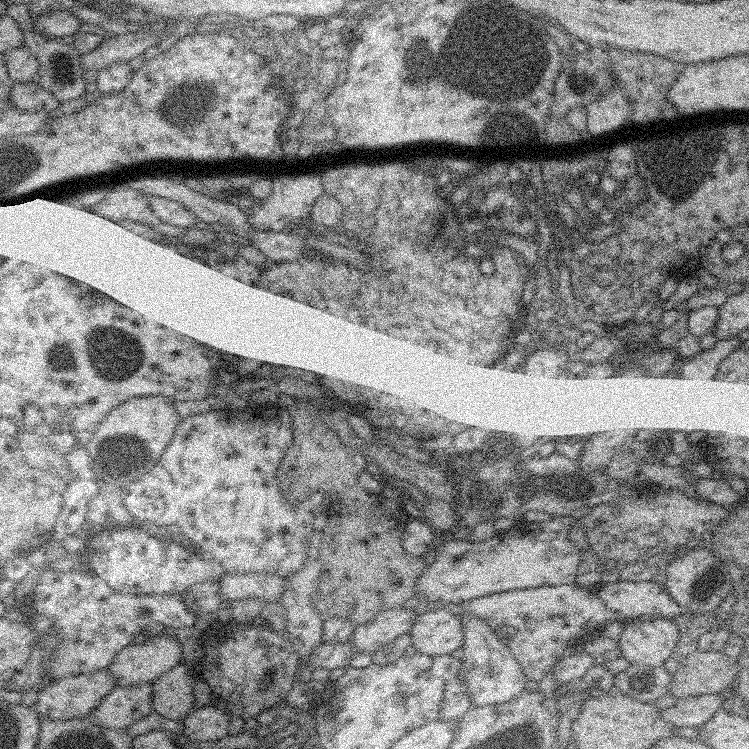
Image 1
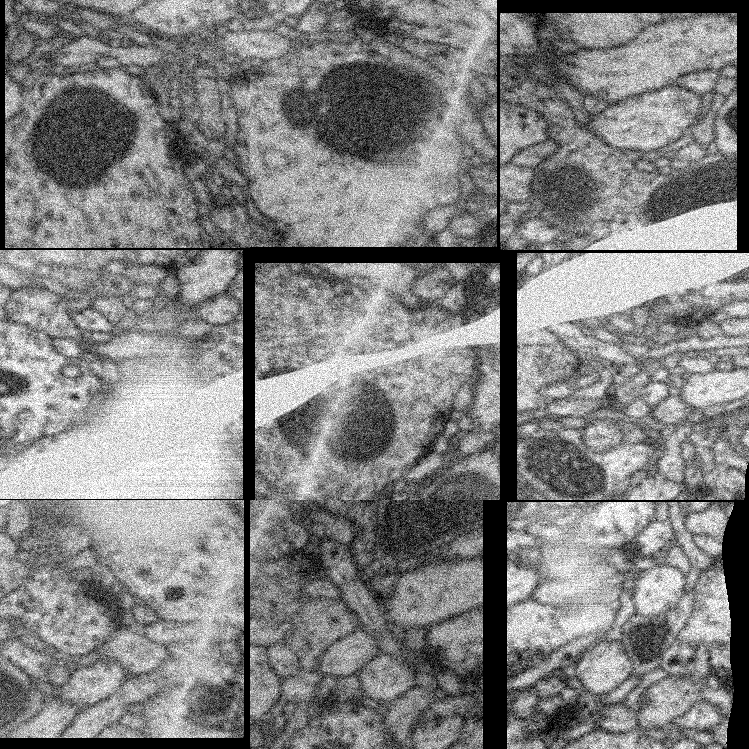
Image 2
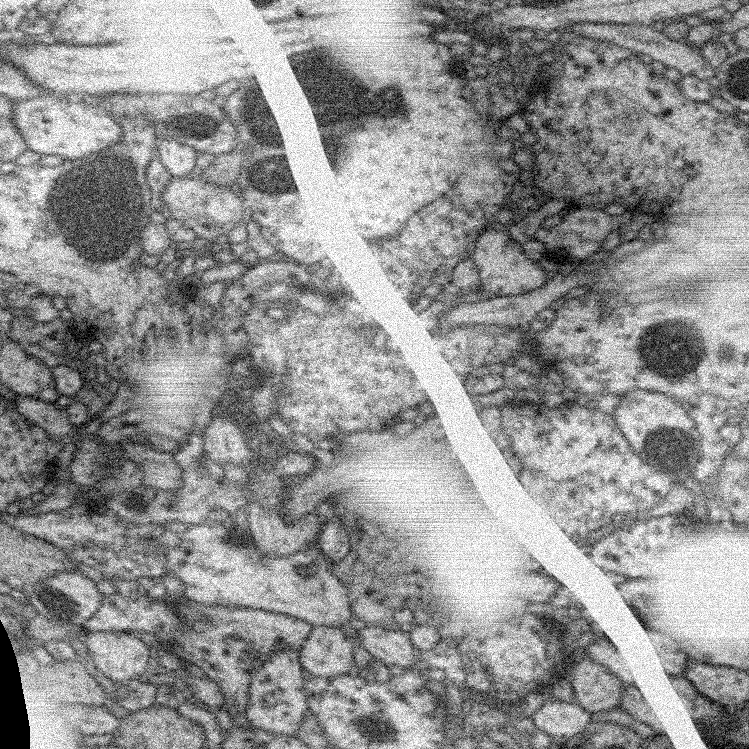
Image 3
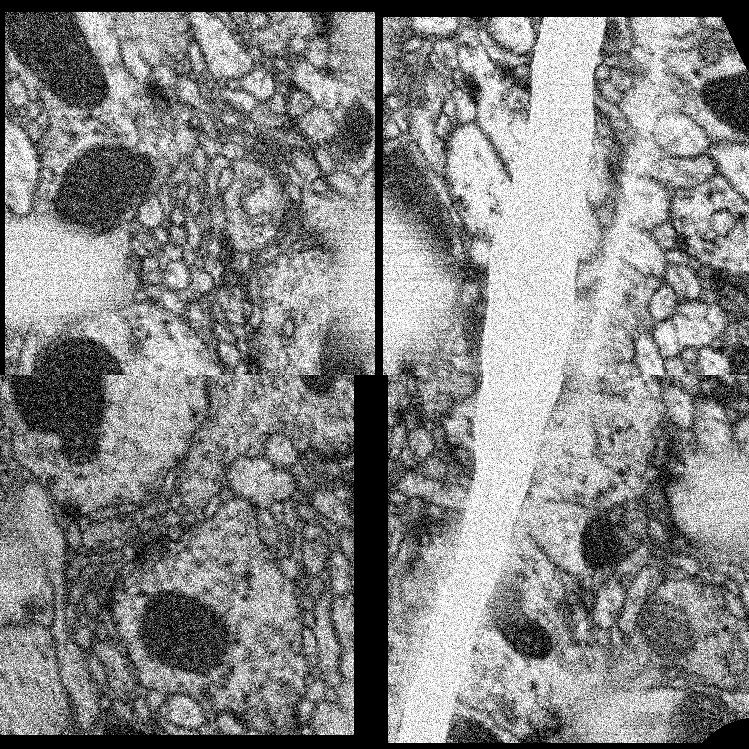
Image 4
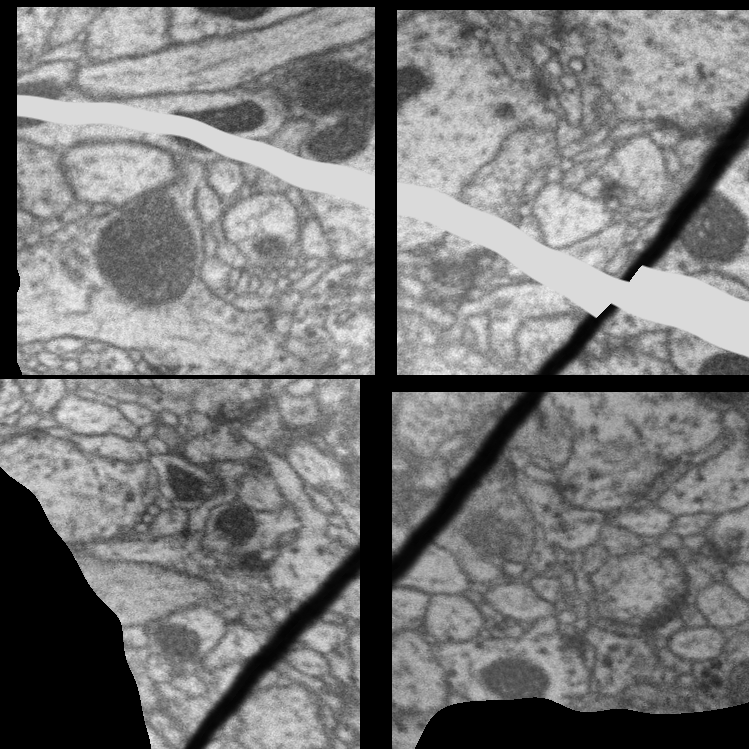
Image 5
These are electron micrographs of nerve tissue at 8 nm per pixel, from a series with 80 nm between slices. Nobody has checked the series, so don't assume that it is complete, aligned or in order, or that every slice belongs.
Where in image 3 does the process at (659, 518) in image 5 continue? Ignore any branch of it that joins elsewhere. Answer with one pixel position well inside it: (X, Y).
(536, 587)

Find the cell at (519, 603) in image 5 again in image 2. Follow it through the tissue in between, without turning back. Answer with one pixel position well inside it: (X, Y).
(348, 656)

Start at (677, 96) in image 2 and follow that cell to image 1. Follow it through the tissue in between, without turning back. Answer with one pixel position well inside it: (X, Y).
(734, 91)

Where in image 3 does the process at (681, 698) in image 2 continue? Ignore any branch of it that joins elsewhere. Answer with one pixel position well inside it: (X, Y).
(66, 683)

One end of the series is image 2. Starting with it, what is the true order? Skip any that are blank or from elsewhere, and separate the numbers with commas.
2, 4, 1, 3, 5

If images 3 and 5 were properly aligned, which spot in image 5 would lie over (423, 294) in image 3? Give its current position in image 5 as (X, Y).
(479, 288)

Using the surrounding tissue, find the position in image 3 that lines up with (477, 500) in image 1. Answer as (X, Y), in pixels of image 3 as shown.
(275, 505)

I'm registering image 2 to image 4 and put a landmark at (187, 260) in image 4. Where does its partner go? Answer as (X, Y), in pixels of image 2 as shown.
(477, 236)

